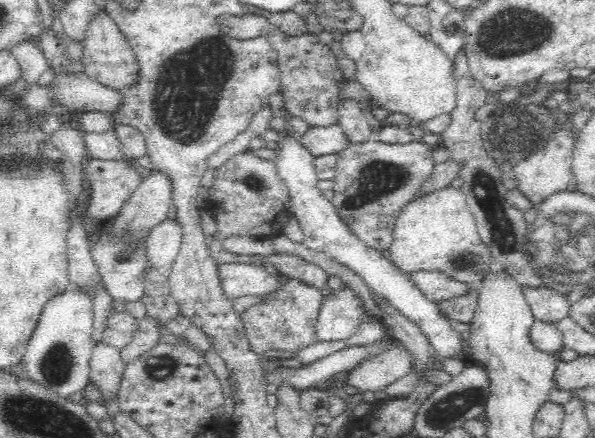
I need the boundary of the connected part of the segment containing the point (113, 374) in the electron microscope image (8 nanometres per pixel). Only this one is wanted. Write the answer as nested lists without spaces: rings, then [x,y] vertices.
[[[98,342],[93,349],[90,360],[90,382],[97,387],[101,403],[116,400],[120,382],[122,382],[125,365],[120,361],[118,349],[102,342]]]

